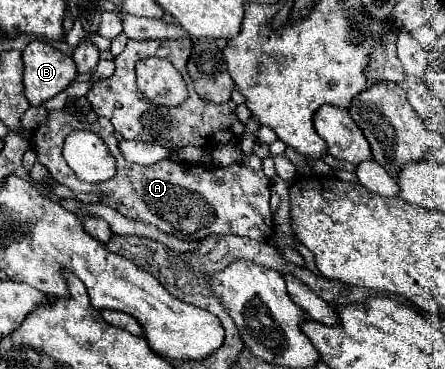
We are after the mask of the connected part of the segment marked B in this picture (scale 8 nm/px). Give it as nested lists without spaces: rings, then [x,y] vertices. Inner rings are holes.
[[[33,40],[23,50],[23,86],[31,106],[41,106],[65,90],[77,76],[71,56],[43,40]]]

